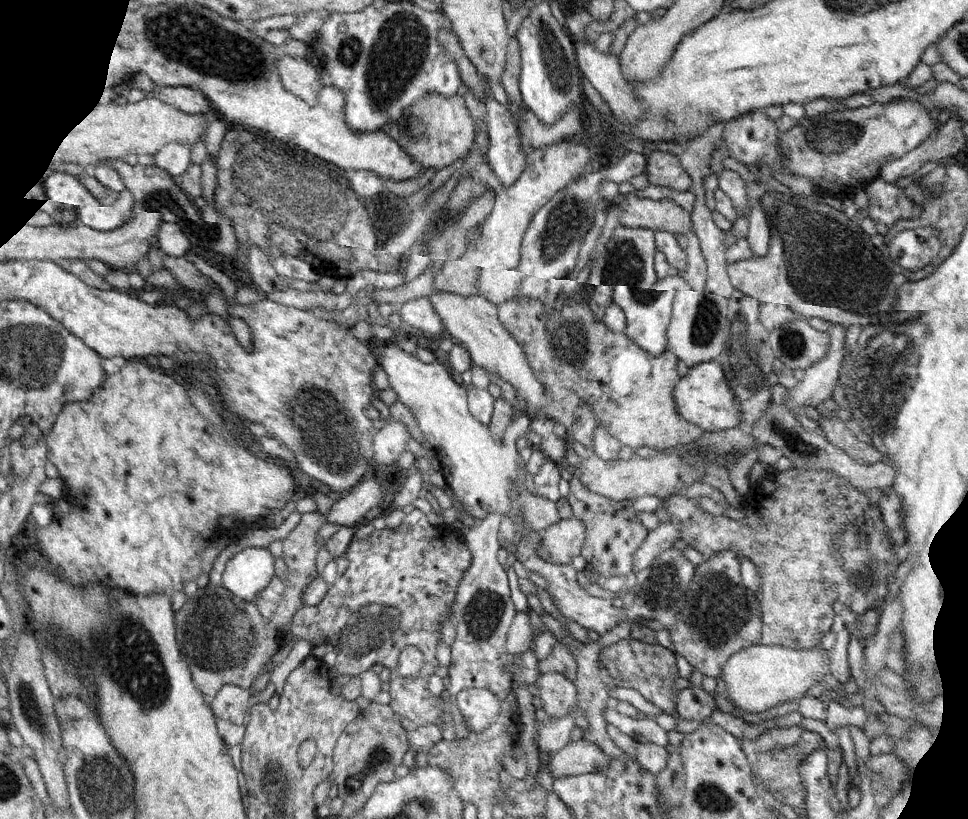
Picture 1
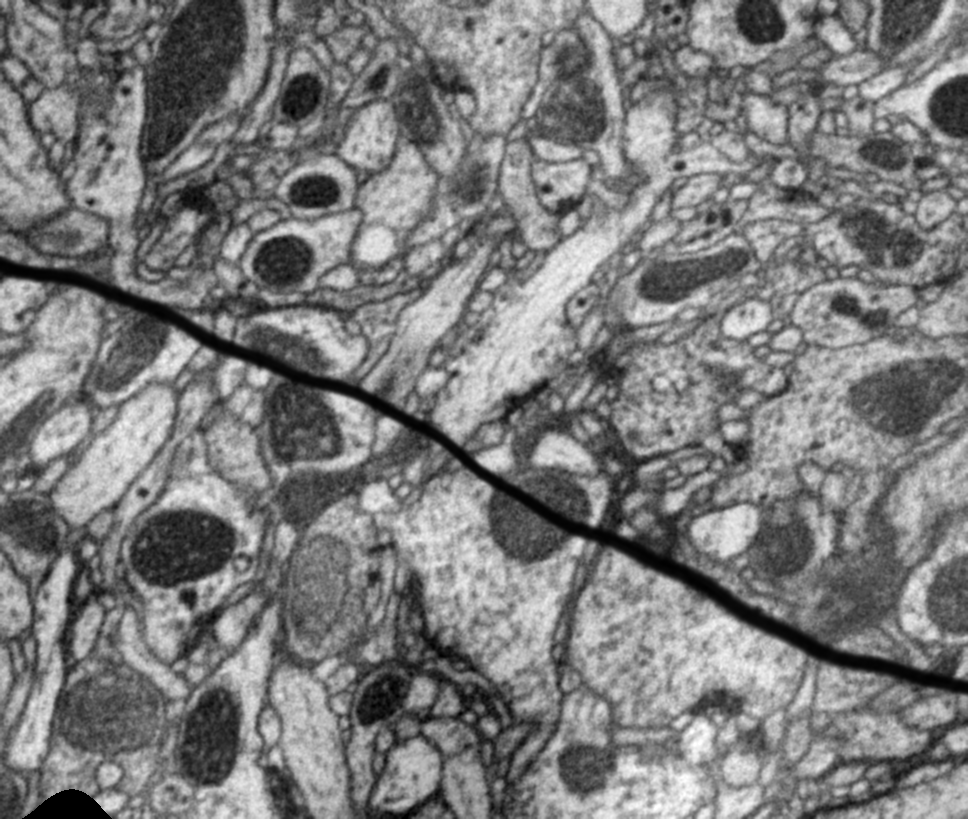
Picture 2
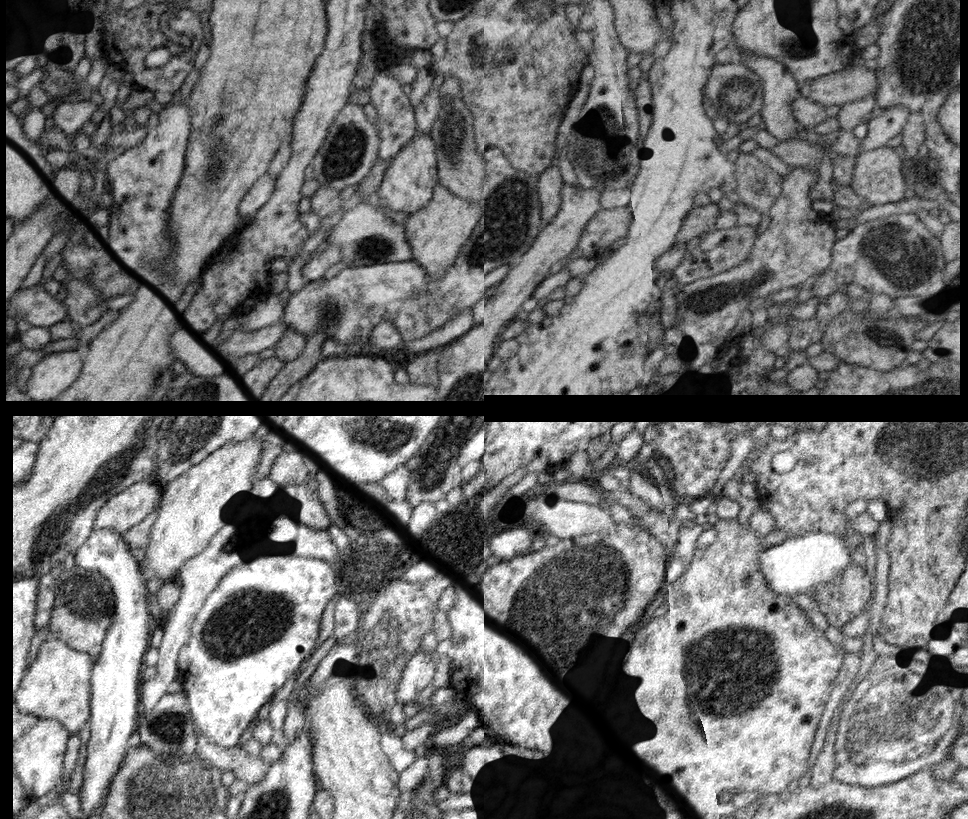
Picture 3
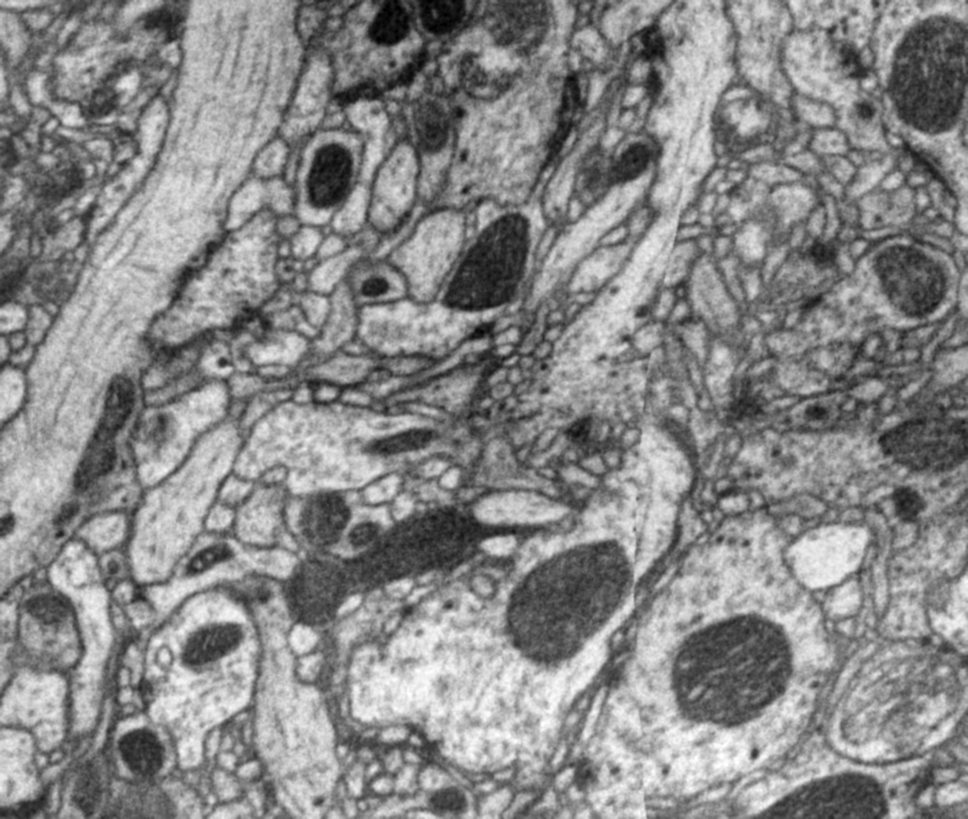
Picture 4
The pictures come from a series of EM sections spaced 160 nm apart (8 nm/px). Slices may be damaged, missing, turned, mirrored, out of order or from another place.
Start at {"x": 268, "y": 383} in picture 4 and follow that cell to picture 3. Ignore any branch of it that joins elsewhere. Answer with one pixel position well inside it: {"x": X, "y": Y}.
{"x": 255, "y": 382}

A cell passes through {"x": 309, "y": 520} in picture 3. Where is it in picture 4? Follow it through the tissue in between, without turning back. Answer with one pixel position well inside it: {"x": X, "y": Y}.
{"x": 259, "y": 522}

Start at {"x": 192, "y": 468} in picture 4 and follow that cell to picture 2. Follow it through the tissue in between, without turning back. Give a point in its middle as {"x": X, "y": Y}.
{"x": 104, "y": 471}

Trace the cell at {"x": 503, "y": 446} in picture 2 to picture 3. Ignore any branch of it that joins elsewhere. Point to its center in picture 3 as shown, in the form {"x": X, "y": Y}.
{"x": 514, "y": 543}

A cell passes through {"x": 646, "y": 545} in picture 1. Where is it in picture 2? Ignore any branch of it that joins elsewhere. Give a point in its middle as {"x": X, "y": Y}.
{"x": 548, "y": 151}

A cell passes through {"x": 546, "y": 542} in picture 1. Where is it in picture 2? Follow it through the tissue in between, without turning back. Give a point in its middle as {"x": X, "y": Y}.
{"x": 538, "y": 229}

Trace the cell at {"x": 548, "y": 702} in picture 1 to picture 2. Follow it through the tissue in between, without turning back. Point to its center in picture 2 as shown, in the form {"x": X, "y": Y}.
{"x": 699, "y": 189}

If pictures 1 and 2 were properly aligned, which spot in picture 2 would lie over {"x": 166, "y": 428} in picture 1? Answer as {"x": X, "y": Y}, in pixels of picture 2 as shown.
{"x": 606, "y": 630}

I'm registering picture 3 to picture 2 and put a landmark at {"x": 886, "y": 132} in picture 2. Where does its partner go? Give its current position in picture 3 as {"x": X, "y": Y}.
{"x": 910, "y": 151}

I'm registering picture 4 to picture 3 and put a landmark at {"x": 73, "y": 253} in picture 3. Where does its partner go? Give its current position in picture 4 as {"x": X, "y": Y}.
{"x": 19, "y": 267}

